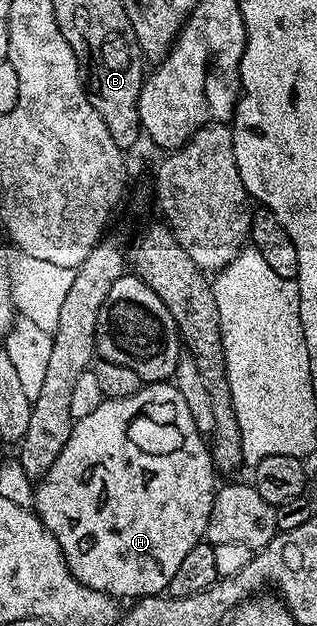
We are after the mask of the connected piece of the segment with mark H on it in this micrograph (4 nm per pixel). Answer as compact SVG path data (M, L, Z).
M169 381L151 382L143 385L142 389L136 392L136 396L124 396L124 400L111 398L103 400L100 408L96 408L96 412L91 412L88 416L75 421L72 432L68 436L68 442L64 444L60 456L56 456L56 464L52 464L52 468L48 468L45 476L33 487L32 509L38 515L38 519L46 525L48 532L56 536L64 560L72 576L76 576L80 584L109 594L115 600L149 598L161 595L169 587L172 575L176 572L176 568L180 568L184 556L188 556L189 550L196 543L205 539L208 516L212 512L214 503L216 489L214 477L216 477L216 471L210 455L210 447L207 439L196 428L192 415L188 412L188 404L184 401L184 396L180 396L180 392Z

